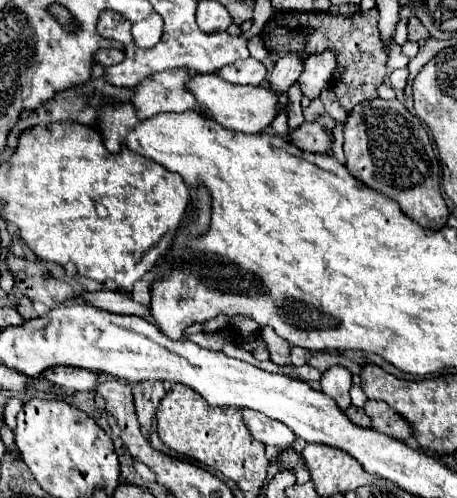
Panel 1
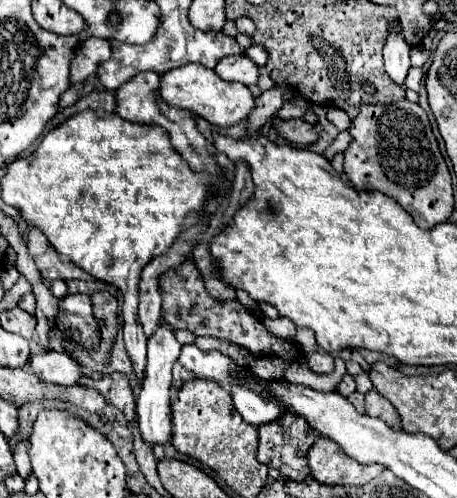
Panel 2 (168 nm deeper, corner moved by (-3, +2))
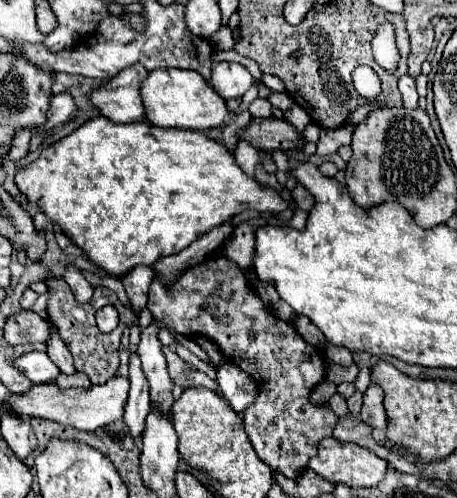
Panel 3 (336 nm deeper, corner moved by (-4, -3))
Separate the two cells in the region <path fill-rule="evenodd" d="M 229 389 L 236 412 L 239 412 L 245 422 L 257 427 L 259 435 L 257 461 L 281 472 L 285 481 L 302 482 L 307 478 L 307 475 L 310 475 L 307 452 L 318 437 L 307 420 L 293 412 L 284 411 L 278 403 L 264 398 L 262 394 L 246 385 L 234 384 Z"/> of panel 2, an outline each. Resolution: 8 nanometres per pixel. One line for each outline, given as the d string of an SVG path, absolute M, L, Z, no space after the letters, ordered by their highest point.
M234 384L229 389L236 412L252 426L258 427L281 417L283 409L278 403L264 398L248 386Z
M283 410L281 417L277 420L260 424L257 427L257 433L259 435L256 454L258 462L281 472L285 481L302 482L304 478L307 478L307 475L310 475L307 452L315 443L318 435L303 416Z

